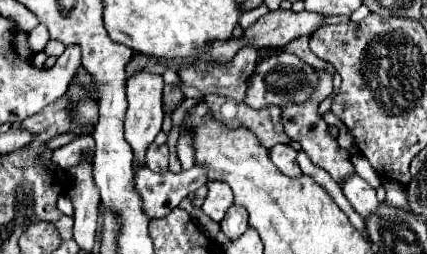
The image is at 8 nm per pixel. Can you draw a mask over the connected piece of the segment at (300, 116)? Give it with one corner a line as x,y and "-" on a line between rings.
317,71
317,73
319,73
321,91
317,89
317,91
311,95
311,99
309,99
307,103
303,103
303,105
285,105
285,107
283,107
283,127
285,127
285,133
287,133
293,141
297,141
297,143
303,147
303,151
309,155
309,159
313,161
313,165
325,169
325,171
333,177
333,181
341,185
349,175
355,173
355,167
353,167
353,163
351,163
351,155
337,145
337,139
333,139
333,137
327,133
327,123
319,117
319,103
321,103
325,97
331,95
331,91
333,91
333,83
331,83
331,81
333,81
333,79
331,79
331,75
325,73
325,71

